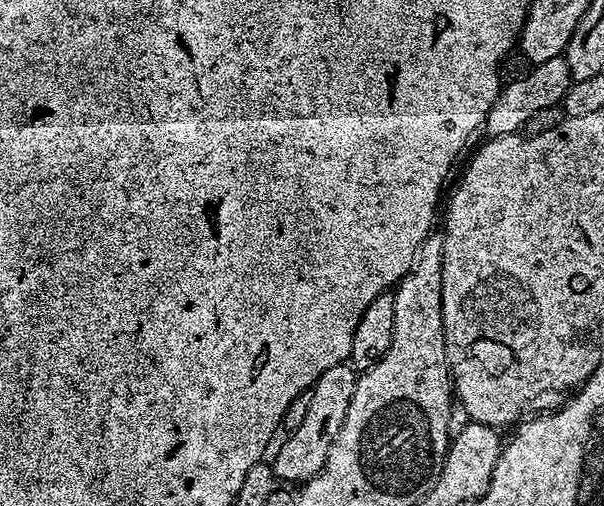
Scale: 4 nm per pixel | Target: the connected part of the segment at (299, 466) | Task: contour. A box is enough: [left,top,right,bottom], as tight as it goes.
[272,363,358,482]

